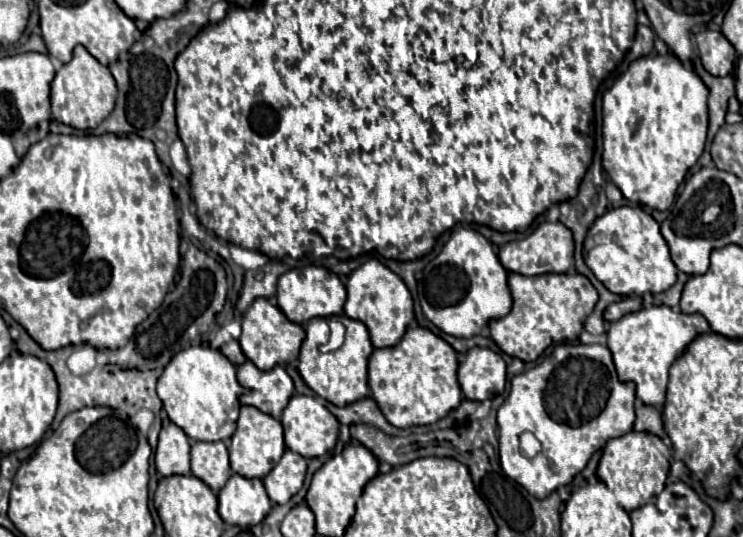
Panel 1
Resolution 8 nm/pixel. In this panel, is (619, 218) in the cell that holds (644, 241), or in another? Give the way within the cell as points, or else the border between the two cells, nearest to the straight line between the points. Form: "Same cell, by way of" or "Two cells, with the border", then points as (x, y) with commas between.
Same cell, by way of (622, 240)

